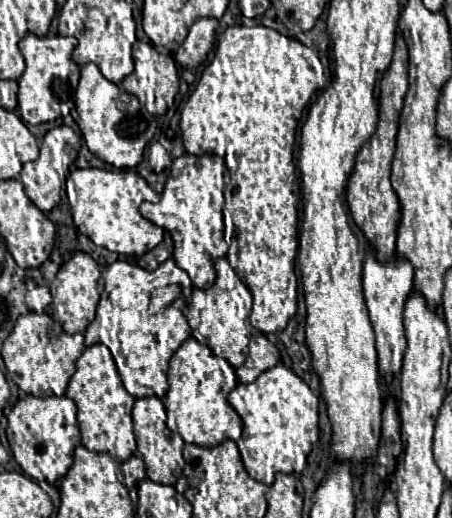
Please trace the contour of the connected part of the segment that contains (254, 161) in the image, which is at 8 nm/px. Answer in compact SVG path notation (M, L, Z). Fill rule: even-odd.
M237 24L219 36L215 58L203 70L195 92L181 112L179 126L187 154L221 156L229 168L233 192L225 204L224 216L231 218L233 238L229 242L227 258L243 284L253 294L249 320L251 326L263 334L281 332L297 310L297 276L293 266L299 248L297 204L301 186L295 174L293 148L303 108L323 86L325 72L319 56L311 48L295 38L287 38L277 30L262 25L247 28Z

